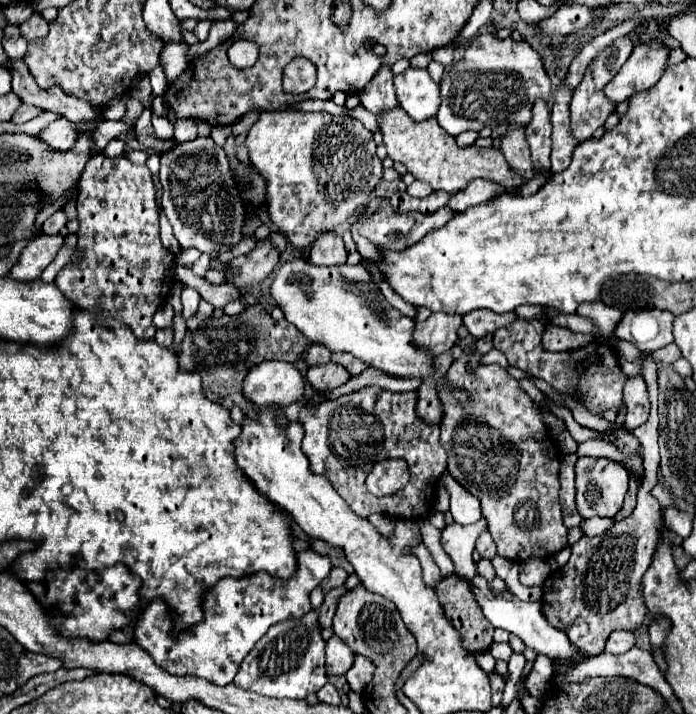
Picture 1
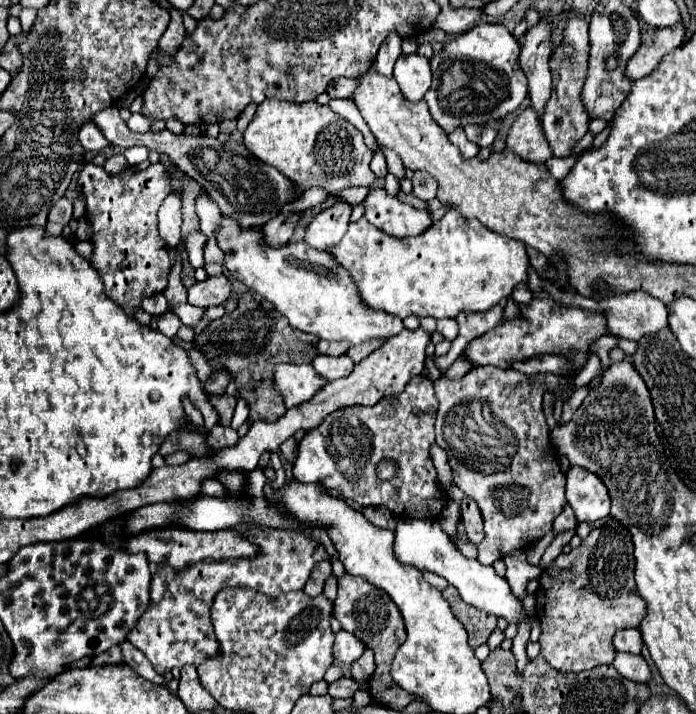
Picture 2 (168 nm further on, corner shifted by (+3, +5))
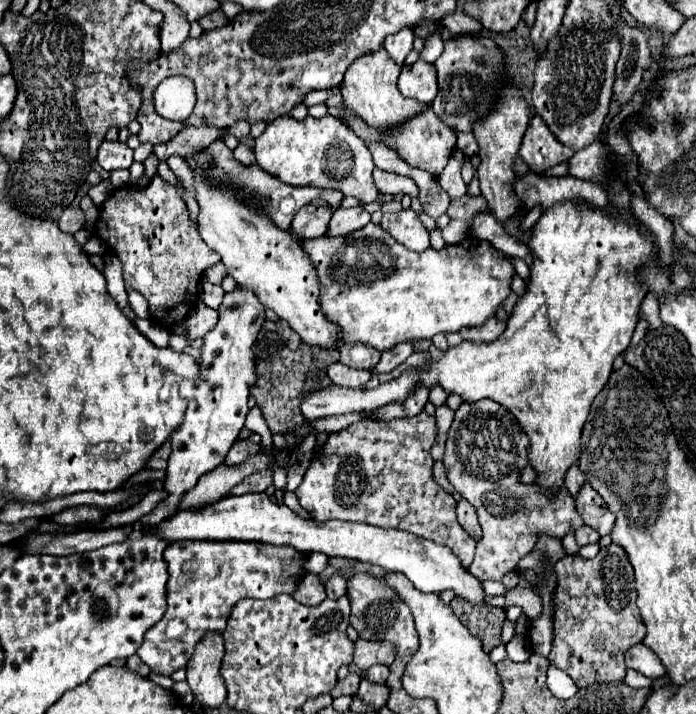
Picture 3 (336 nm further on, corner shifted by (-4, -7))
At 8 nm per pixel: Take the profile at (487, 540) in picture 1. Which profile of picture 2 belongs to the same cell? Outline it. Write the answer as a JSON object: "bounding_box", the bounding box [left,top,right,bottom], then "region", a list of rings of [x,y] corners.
{"bounding_box":[461,498,485,544],"region":[[[471,498],[463,500],[463,504],[461,504],[461,518],[465,522],[469,540],[473,544],[481,544],[483,536],[485,536],[485,532],[483,532],[483,516],[479,512],[479,506]]]}

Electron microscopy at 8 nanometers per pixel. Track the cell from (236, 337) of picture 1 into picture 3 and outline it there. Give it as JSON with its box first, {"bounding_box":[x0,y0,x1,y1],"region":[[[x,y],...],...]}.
{"bounding_box":[250,322,338,432],"region":[[[270,322],[262,326],[258,342],[254,346],[256,354],[256,372],[258,380],[250,388],[250,396],[254,396],[256,404],[260,406],[270,432],[294,432],[298,424],[304,424],[304,416],[300,412],[300,400],[306,392],[316,392],[322,388],[332,386],[332,380],[326,374],[326,368],[334,364],[338,356],[338,348],[320,348],[304,344],[302,338],[284,322]]]}

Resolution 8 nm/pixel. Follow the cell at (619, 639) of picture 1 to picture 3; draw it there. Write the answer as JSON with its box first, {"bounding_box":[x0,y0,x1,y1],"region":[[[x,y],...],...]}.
{"bounding_box":[626,644,666,680],"region":[[[636,644],[626,652],[626,666],[652,680],[666,676],[666,668],[660,658],[644,644]]]}

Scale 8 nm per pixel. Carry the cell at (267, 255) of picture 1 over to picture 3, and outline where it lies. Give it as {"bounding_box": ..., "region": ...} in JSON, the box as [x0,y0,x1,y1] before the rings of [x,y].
{"bounding_box":[290,204,332,240],"region":[[[306,204],[306,208],[300,208],[300,212],[294,216],[294,222],[290,228],[302,240],[304,238],[318,238],[328,232],[330,216],[332,216],[332,208]]]}

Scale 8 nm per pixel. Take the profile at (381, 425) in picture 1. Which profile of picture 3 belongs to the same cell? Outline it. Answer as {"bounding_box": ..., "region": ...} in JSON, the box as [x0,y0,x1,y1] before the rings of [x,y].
{"bounding_box":[296,412,476,568],"region":[[[420,412],[412,418],[396,418],[388,424],[384,420],[360,420],[350,424],[348,428],[332,434],[324,444],[324,452],[310,464],[304,474],[302,484],[296,488],[296,496],[300,506],[312,516],[312,520],[326,522],[326,520],[352,520],[352,522],[366,522],[380,528],[398,528],[406,530],[414,536],[422,536],[436,544],[450,548],[462,568],[470,566],[474,558],[476,542],[468,536],[468,532],[458,524],[454,508],[456,500],[444,492],[432,478],[432,456],[430,448],[436,440],[436,420],[426,412]]]}

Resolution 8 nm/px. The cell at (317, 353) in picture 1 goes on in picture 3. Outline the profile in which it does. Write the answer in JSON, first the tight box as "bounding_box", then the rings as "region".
{"bounding_box":[340,344,380,370],"region":[[[368,344],[340,346],[340,362],[346,366],[374,370],[374,364],[378,364],[378,360],[380,360],[380,352],[376,348],[370,348]]]}

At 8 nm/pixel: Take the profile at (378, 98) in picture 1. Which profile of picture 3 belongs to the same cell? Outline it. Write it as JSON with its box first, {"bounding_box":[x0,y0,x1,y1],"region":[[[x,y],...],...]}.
{"bounding_box":[384,28,414,64],"region":[[[402,28],[402,32],[396,32],[394,36],[386,38],[384,48],[392,56],[392,60],[396,60],[398,64],[404,64],[406,56],[412,52],[412,42],[414,42],[414,30]]]}

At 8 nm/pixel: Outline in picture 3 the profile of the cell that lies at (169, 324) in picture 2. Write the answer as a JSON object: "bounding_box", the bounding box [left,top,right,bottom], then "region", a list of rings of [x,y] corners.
{"bounding_box":[134,318,170,346],"region":[[[136,318],[134,320],[134,326],[154,344],[154,346],[166,346],[168,344],[168,336],[170,332],[164,330],[162,326],[150,322],[150,320],[144,320],[144,318]]]}

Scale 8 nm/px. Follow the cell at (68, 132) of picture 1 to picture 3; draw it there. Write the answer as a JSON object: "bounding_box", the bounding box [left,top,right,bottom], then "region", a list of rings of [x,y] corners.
{"bounding_box":[96,142,132,172],"region":[[[104,142],[98,150],[96,160],[108,172],[118,170],[118,168],[130,168],[132,148],[128,148],[128,144],[124,144],[124,142]]]}

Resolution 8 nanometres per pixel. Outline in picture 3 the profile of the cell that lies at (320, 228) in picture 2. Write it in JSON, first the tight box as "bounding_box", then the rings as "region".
{"bounding_box":[330,206,370,236],"region":[[[364,206],[356,208],[338,208],[334,210],[334,216],[330,220],[330,236],[344,236],[358,228],[364,228],[370,222],[370,214],[364,210]]]}

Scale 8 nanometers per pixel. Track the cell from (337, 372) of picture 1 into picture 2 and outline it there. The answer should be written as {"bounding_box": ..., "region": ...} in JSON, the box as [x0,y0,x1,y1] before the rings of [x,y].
{"bounding_box":[311,356,353,382],"region":[[[315,356],[315,360],[311,362],[315,372],[319,372],[319,376],[323,376],[327,382],[343,378],[347,374],[351,374],[353,370],[353,362],[349,356],[339,356],[339,358],[331,358],[331,356]]]}

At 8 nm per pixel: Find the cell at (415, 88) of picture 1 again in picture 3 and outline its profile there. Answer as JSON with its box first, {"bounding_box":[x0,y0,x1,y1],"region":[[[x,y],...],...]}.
{"bounding_box":[398,60,438,104],"region":[[[418,60],[412,66],[406,64],[398,78],[398,88],[400,88],[402,96],[414,98],[422,104],[430,104],[430,100],[434,100],[434,96],[438,94],[434,66],[424,60]]]}

